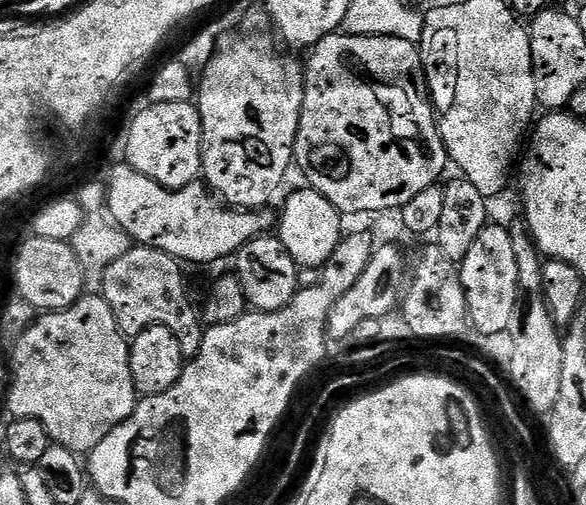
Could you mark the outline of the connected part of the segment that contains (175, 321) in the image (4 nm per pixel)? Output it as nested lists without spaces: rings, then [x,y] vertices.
[[[140,246],[126,247],[125,252],[115,262],[111,262],[105,271],[105,277],[101,283],[100,295],[104,296],[107,306],[111,306],[111,314],[115,314],[117,328],[126,338],[138,336],[143,330],[151,326],[163,326],[175,334],[179,342],[181,352],[186,358],[199,354],[199,346],[205,337],[202,317],[193,309],[189,301],[189,288],[185,285],[185,272],[182,261],[177,260],[171,254],[154,248],[142,248]]]

